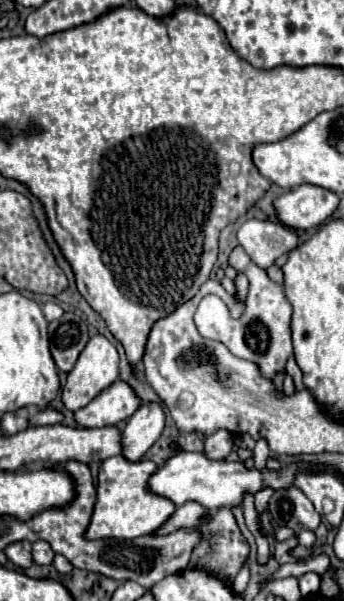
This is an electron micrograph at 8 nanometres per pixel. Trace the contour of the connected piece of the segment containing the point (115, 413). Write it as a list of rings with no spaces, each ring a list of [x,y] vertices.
[[[117,380],[103,394],[91,400],[85,408],[75,412],[75,422],[81,428],[105,428],[115,426],[139,408],[139,398],[129,388],[129,384]]]

